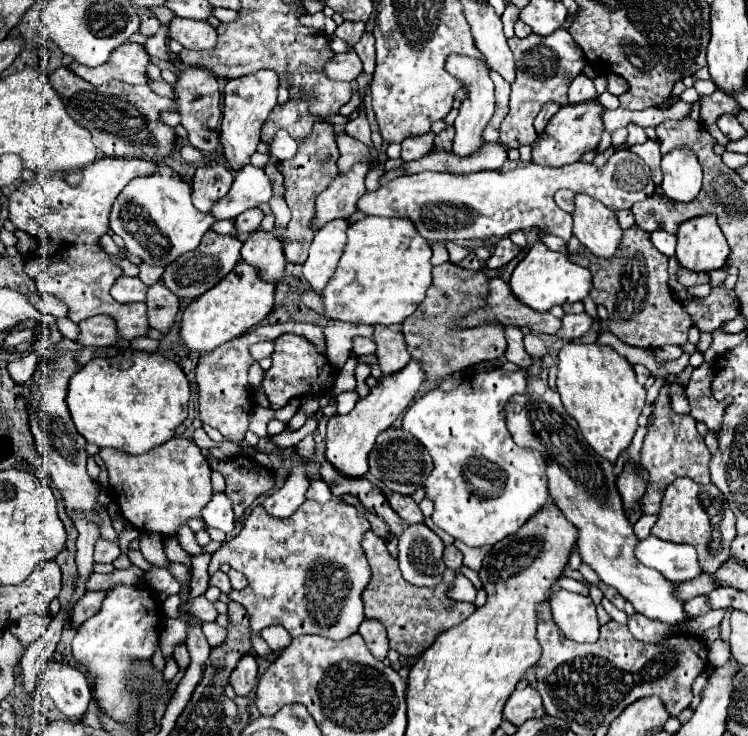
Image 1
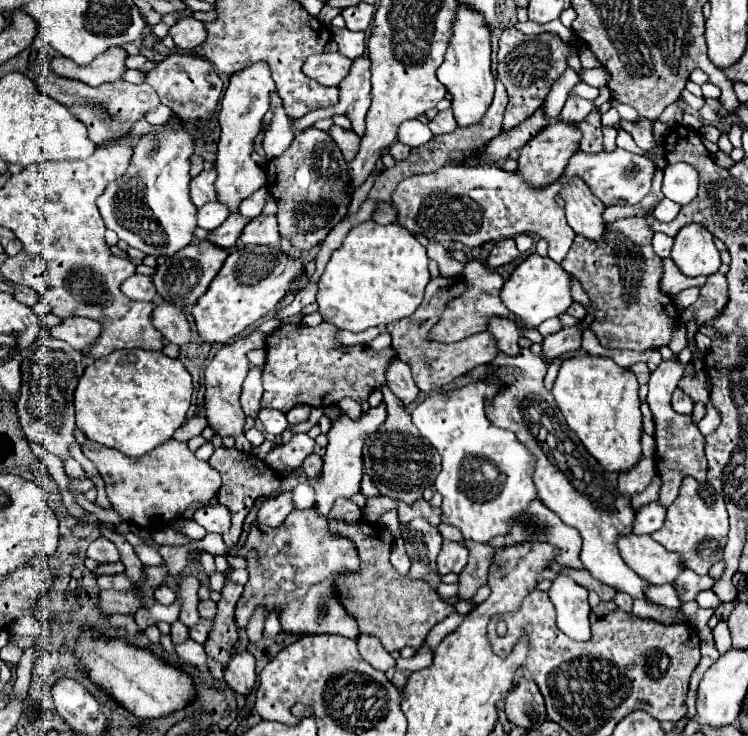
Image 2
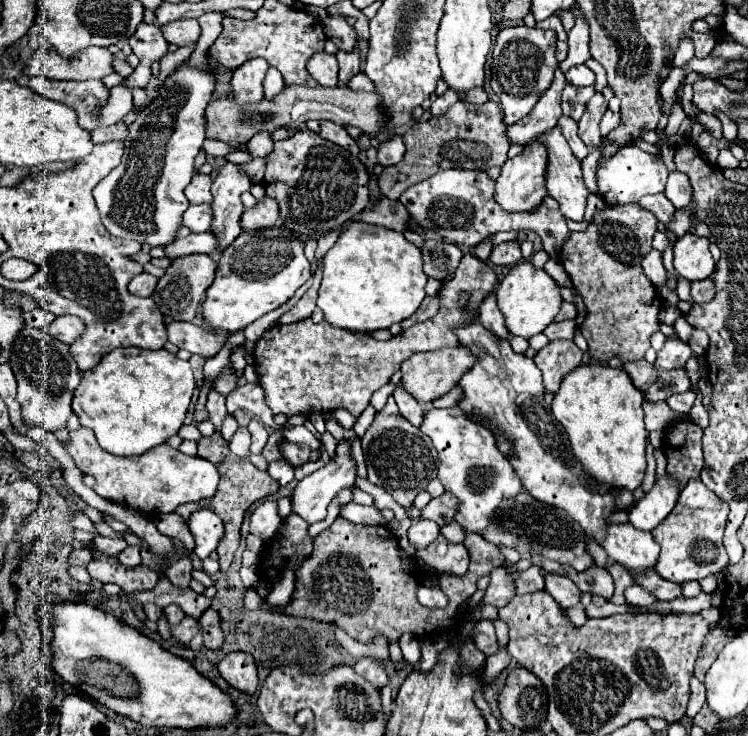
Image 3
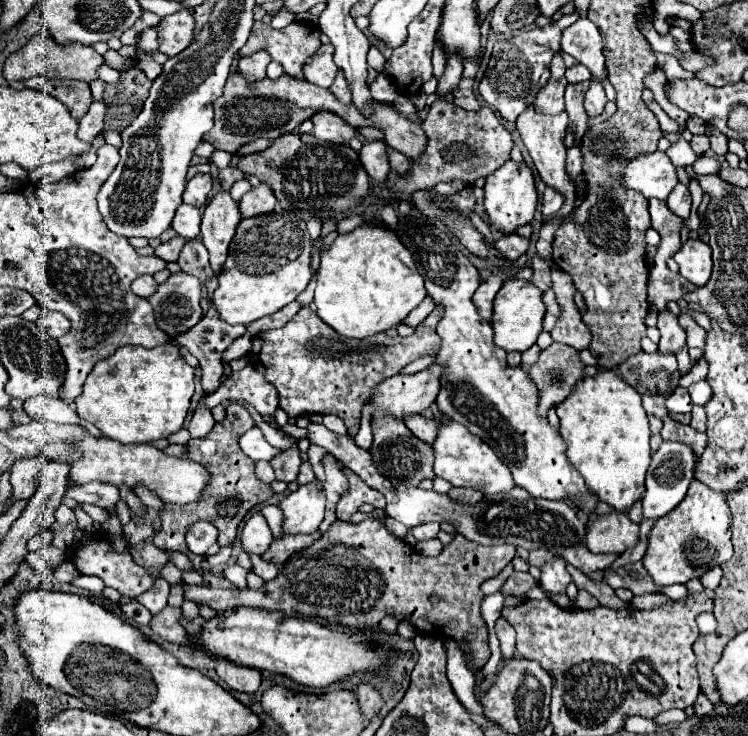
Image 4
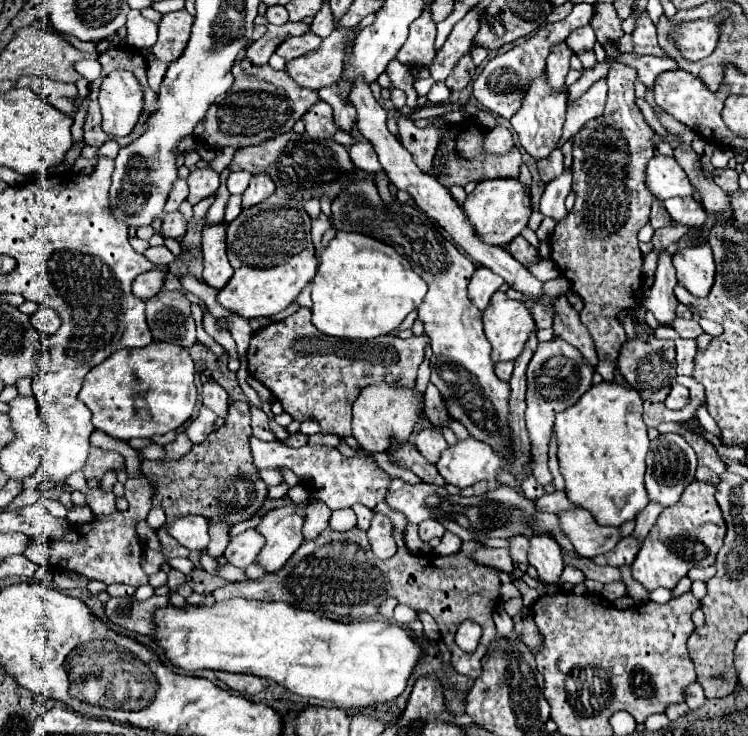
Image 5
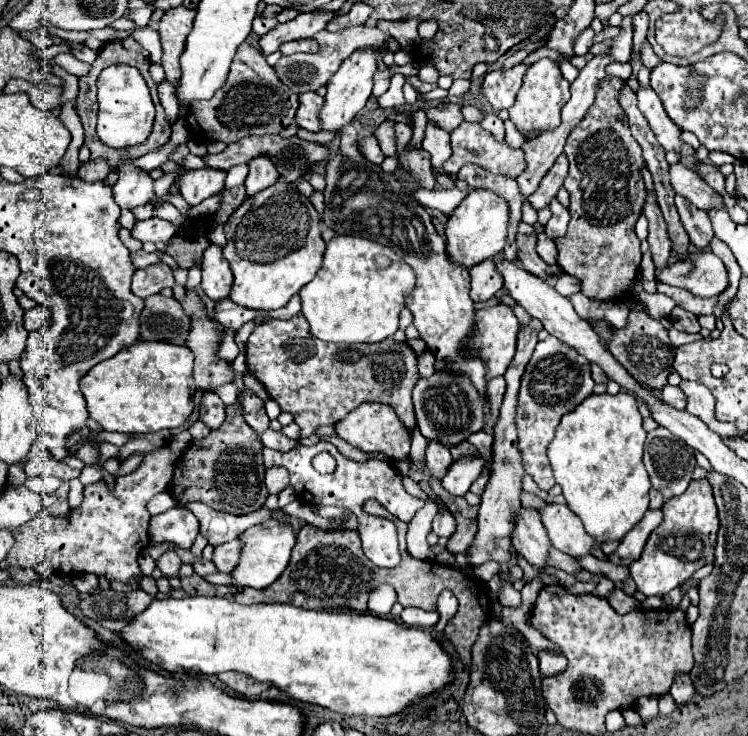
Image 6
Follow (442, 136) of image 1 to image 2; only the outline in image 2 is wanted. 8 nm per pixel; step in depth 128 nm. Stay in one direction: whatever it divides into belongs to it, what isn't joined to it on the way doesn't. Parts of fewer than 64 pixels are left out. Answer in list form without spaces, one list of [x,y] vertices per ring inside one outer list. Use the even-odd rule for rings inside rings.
[[[444,110],[444,112],[440,112],[434,120],[430,120],[428,128],[432,130],[434,136],[454,132],[454,130],[456,130],[456,120],[454,120],[454,116],[452,116],[452,110]]]

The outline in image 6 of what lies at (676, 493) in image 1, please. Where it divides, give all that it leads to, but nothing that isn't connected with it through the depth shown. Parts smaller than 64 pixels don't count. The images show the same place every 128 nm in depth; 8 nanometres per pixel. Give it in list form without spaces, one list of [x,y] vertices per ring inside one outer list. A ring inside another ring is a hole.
[[[692,480],[682,496],[666,500],[662,514],[664,520],[650,534],[640,560],[630,564],[630,576],[636,582],[636,590],[644,596],[664,596],[686,582],[698,568],[714,562],[718,512],[708,480]]]

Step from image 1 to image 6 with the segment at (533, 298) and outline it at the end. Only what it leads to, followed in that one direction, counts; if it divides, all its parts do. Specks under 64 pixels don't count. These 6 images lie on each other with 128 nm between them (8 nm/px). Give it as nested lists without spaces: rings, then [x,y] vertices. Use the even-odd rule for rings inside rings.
[[[494,304],[494,306],[486,306],[476,310],[476,334],[468,340],[468,352],[476,354],[480,350],[480,358],[486,364],[486,378],[494,378],[506,372],[510,360],[514,358],[516,352],[516,334],[520,330],[518,318],[514,316],[514,310],[506,304]]]

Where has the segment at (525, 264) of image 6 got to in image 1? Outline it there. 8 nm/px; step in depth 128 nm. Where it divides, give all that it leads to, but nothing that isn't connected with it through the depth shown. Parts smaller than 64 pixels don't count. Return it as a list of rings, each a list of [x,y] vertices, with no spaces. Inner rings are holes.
[[[504,236],[504,238],[500,238],[500,240],[496,242],[496,250],[494,250],[494,254],[490,256],[490,260],[486,262],[486,266],[488,266],[488,268],[500,268],[500,266],[508,264],[512,258],[516,258],[518,252],[520,252],[520,248],[518,248],[508,236]]]

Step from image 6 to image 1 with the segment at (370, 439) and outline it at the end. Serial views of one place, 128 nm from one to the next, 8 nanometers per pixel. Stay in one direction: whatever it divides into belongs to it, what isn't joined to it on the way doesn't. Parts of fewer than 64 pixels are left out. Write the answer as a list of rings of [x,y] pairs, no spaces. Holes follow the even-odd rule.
[[[444,262],[432,270],[432,286],[426,292],[420,308],[404,320],[404,336],[412,358],[420,360],[428,380],[442,380],[448,374],[464,370],[468,366],[496,360],[506,352],[506,326],[502,324],[482,324],[476,328],[460,328],[460,320],[468,312],[488,308],[488,276],[484,272],[474,272],[458,268],[452,262]]]

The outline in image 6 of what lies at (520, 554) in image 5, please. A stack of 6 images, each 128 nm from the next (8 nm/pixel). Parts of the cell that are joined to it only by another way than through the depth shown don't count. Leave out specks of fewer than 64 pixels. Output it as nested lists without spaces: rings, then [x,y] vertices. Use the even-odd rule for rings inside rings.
[[[532,320],[526,328],[520,328],[518,334],[518,346],[516,346],[516,356],[510,362],[504,378],[506,378],[506,394],[504,402],[500,406],[500,416],[494,428],[494,444],[492,444],[492,472],[490,472],[490,482],[486,484],[486,490],[482,494],[482,504],[480,504],[480,530],[476,534],[474,544],[470,546],[470,564],[478,566],[488,560],[496,560],[500,564],[508,564],[512,554],[512,528],[516,528],[516,516],[522,510],[520,494],[522,494],[522,476],[524,476],[524,466],[522,466],[522,456],[518,448],[518,432],[516,432],[516,408],[518,408],[518,390],[520,390],[520,378],[524,374],[524,368],[534,352],[534,346],[538,342],[536,334],[542,330],[542,324],[538,320]]]

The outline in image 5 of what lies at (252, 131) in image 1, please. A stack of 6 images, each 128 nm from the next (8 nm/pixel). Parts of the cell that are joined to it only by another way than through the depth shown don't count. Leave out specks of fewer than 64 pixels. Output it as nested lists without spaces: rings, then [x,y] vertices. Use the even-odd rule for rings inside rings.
[[[286,22],[282,26],[272,26],[272,24],[266,24],[268,28],[268,34],[262,36],[260,40],[252,42],[248,48],[246,48],[246,58],[256,64],[256,66],[264,66],[268,64],[270,56],[274,54],[274,50],[278,48],[278,44],[288,38],[288,36],[300,36],[304,32],[310,30],[310,26],[302,24],[302,22]],[[226,222],[208,224],[202,230],[204,250],[204,282],[216,290],[232,278],[234,270],[226,258]]]

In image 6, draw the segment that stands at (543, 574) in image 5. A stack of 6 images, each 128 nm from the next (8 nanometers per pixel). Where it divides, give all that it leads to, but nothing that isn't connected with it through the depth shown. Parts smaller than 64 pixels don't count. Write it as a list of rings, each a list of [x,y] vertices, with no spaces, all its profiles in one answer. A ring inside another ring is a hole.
[[[522,510],[512,532],[512,542],[516,552],[528,564],[536,566],[538,570],[546,568],[552,544],[548,544],[548,534],[544,532],[544,524],[540,524],[540,514],[536,510]]]

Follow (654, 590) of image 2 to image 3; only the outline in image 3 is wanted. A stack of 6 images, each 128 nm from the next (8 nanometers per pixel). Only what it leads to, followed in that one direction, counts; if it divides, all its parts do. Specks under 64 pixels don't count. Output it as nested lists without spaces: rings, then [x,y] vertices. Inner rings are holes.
[[[638,584],[630,586],[630,588],[624,592],[624,596],[626,596],[628,604],[636,604],[636,606],[644,606],[644,608],[654,606],[654,604],[658,602],[658,598],[654,596],[654,592],[648,592],[646,588],[642,588],[642,586],[638,586]]]

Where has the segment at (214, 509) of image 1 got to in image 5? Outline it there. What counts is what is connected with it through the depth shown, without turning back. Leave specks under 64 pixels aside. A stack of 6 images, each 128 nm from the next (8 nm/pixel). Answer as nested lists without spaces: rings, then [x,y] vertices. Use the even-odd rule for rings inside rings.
[[[184,516],[170,526],[170,534],[188,550],[202,552],[210,542],[208,520],[204,516]]]

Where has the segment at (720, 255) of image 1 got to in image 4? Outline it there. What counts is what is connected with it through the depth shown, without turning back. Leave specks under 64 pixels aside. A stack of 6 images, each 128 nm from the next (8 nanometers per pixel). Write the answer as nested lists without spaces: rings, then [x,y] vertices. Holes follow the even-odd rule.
[[[688,240],[672,258],[678,262],[680,274],[688,282],[696,286],[704,286],[708,282],[712,272],[712,250],[708,244],[702,240]]]

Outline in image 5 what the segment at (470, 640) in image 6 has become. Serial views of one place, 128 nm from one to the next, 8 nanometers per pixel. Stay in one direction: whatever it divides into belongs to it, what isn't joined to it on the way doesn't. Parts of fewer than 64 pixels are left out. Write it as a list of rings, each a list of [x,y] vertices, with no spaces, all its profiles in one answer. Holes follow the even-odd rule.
[[[386,502],[378,503],[376,512],[382,512],[392,520],[394,540],[398,544],[398,550],[392,558],[376,560],[376,556],[372,556],[366,530],[352,528],[348,532],[338,532],[328,526],[316,540],[304,542],[290,556],[288,564],[280,568],[280,572],[266,574],[260,580],[226,584],[214,590],[210,596],[216,602],[224,602],[230,598],[288,602],[296,608],[304,608],[310,612],[320,610],[324,614],[350,616],[350,618],[374,618],[378,616],[378,608],[384,600],[396,598],[400,604],[408,604],[416,612],[428,612],[440,626],[440,634],[452,652],[452,666],[456,668],[456,672],[466,674],[470,678],[478,678],[482,672],[482,658],[486,656],[496,636],[492,612],[500,598],[500,572],[492,566],[482,566],[472,558],[472,554],[484,548],[484,544],[464,542],[462,550],[452,556],[428,558],[412,554],[402,540],[402,532],[406,526],[404,514],[394,512]],[[462,620],[474,620],[484,630],[476,654],[460,650],[460,646],[454,642],[454,634]]]

